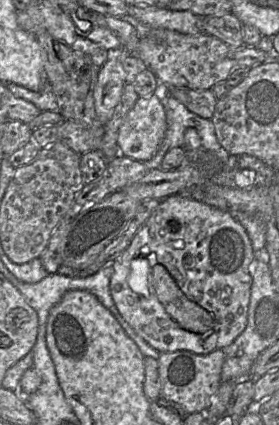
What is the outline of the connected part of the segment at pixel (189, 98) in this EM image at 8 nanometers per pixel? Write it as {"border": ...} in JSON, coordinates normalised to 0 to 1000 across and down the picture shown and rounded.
{"border":[[[573,195],[552,219],[581,233],[613,224],[659,245],[685,264],[724,278],[756,280],[778,242],[778,231],[756,209],[692,212],[677,207],[606,205]]]}

